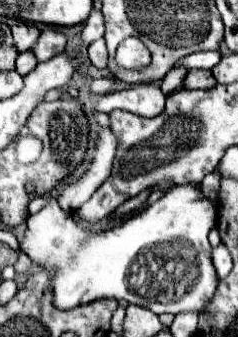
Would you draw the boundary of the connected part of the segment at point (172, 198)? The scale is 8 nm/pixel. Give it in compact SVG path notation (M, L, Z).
M193 184L173 186L163 198L149 204L147 208L135 212L131 218L115 224L107 230L91 230L81 226L71 214L63 212L53 196L45 196L49 204L27 218L27 230L19 248L51 276L53 306L59 310L73 310L83 304L113 298L125 300L129 304L143 306L155 314L181 314L199 312L203 314L215 296L219 278L211 262L211 246L207 240L209 230L215 226L217 212L215 206L197 190Z

